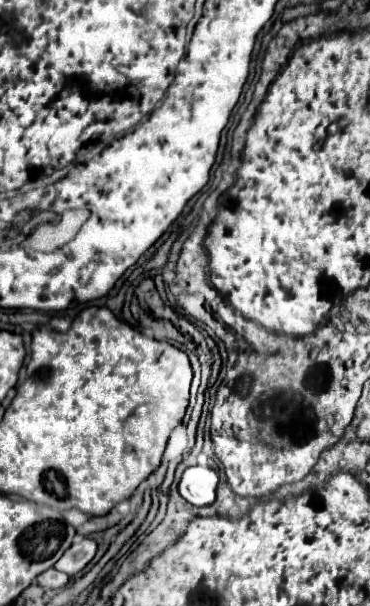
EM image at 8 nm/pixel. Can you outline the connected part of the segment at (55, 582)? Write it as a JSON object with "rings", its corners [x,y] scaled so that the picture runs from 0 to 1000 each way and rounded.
{"rings":[[[146,936],[103,949],[103,965],[114,965],[119,972],[168,972],[184,965],[184,959],[189,959],[189,952],[168,942],[151,942]]]}

